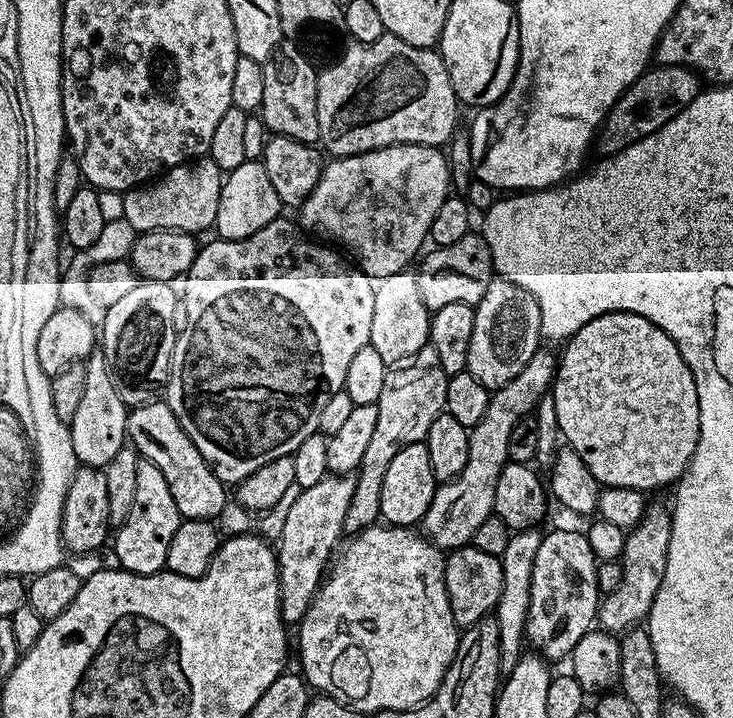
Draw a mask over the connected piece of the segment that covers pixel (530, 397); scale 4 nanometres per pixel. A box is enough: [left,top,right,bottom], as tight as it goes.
[422,350,557,550]

